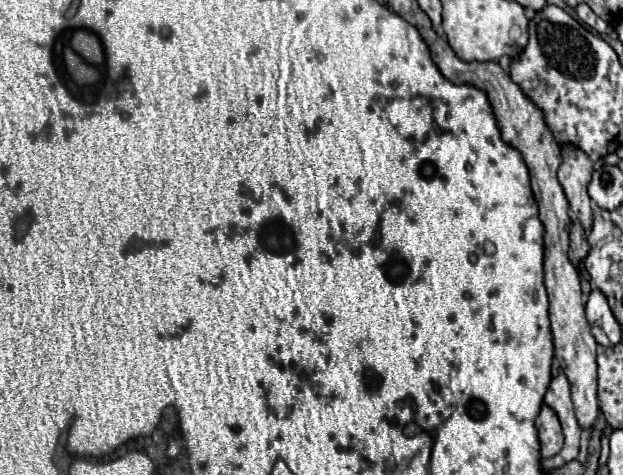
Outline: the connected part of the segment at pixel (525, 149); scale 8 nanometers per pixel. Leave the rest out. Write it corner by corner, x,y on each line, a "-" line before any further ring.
428,35
428,47
432,53
434,63
438,69
452,79
454,83
462,85
474,85
476,89
482,89
490,105
494,109
494,117
498,121
498,127
502,131
502,139
518,149
528,165
532,191
536,197
536,203
540,207
540,221
544,225
544,281
548,289
550,299
550,323
552,323
552,335
554,335
554,353
560,361
562,371
566,373
570,387
572,387
572,401
576,405
576,417
582,427
592,427
596,415
598,415
598,399
596,399
596,339
590,333
590,325
586,321
584,305
582,305
582,291
580,291
580,279
572,263
568,261
568,239
570,239
570,215
568,215
568,199
558,183
556,171
562,163
562,151
560,145
554,141
550,129
544,125
542,111
520,91
516,83
502,71
502,67
494,61
488,63
466,63
454,61
456,55
450,49
450,45
440,35

